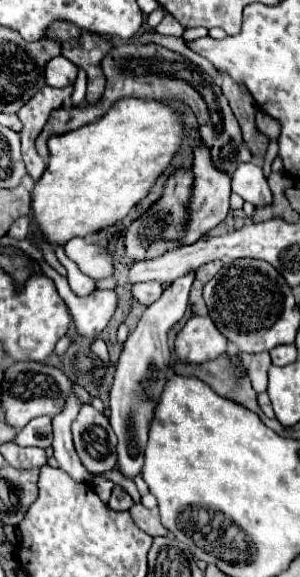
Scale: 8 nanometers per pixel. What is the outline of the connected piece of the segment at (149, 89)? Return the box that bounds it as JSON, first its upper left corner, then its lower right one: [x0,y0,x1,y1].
[37,43,251,175]

